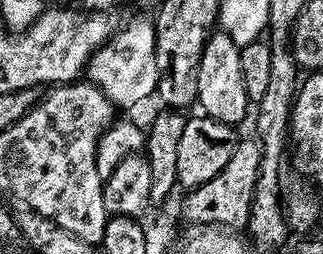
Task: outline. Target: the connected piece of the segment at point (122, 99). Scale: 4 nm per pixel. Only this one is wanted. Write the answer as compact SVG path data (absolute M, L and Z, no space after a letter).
M133 19L102 45L87 64L87 79L98 87L118 108L133 107L152 96L157 89L157 54L153 19Z

